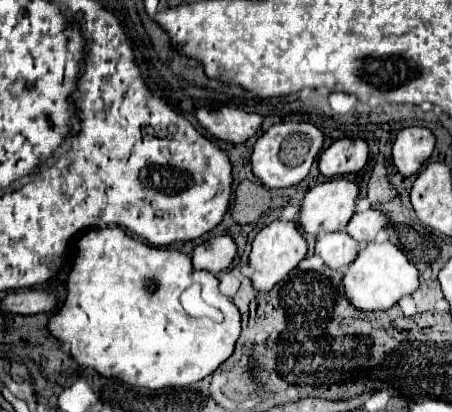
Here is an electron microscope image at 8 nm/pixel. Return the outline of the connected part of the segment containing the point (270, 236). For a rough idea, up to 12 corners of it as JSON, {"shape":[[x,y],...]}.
{"shape":[[272,221],[250,253],[252,285],[270,291],[308,253],[294,221]]}

